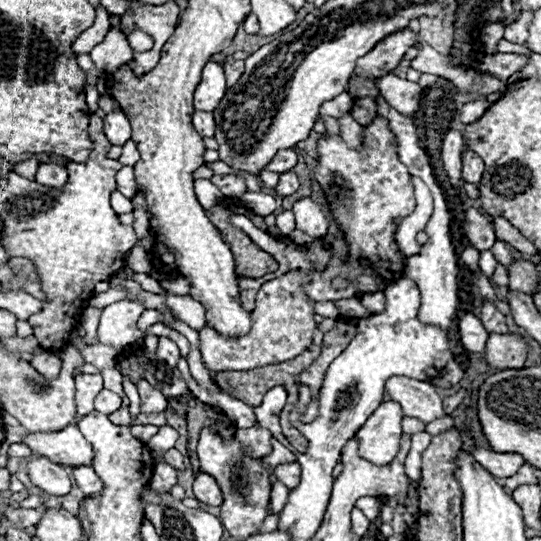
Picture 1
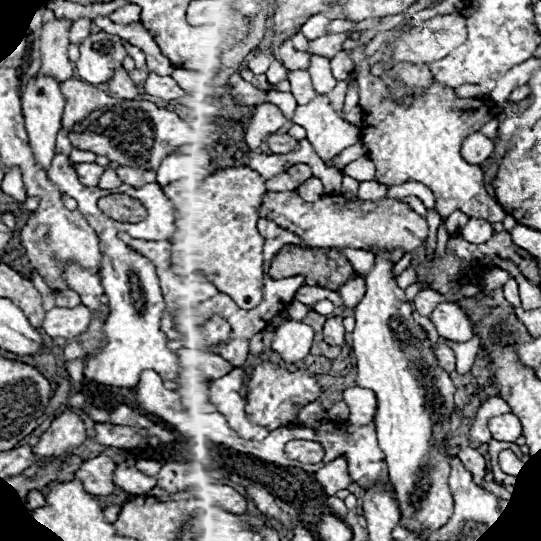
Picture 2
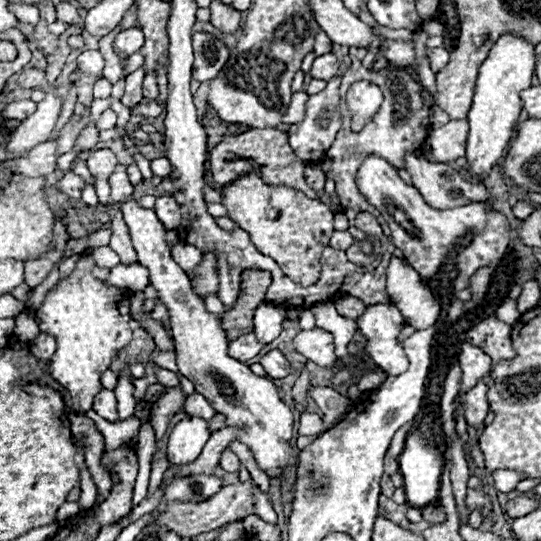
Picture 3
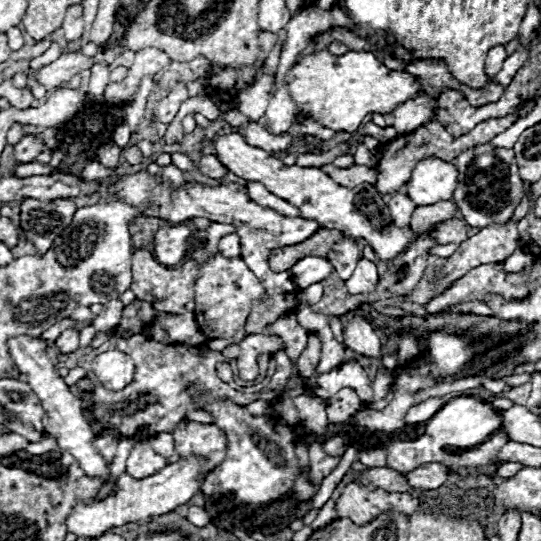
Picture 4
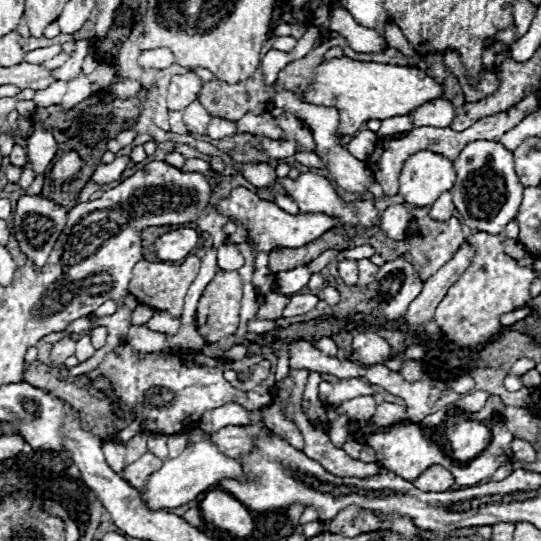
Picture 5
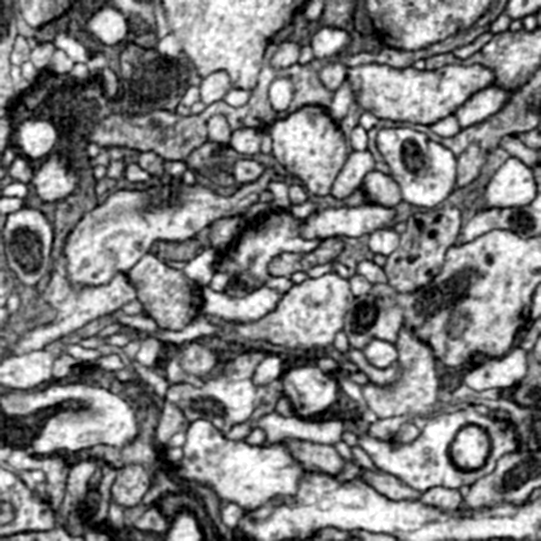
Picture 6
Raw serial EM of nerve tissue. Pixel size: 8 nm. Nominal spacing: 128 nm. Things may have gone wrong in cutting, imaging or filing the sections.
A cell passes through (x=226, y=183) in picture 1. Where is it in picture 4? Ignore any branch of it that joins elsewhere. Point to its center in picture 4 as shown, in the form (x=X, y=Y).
(x=345, y=255)

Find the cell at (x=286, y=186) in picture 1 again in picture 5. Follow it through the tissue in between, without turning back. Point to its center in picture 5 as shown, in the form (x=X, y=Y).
(x=368, y=271)

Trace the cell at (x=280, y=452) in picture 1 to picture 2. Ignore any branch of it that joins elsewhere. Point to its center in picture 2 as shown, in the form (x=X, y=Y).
(x=109, y=180)

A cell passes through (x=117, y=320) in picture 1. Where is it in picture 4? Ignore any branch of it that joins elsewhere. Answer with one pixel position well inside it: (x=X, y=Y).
(x=359, y=212)

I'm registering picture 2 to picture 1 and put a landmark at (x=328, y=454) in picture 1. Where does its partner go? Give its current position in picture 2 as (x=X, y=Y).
(x=89, y=213)

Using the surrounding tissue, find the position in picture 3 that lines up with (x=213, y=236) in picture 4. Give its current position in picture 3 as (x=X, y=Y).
(x=233, y=214)

